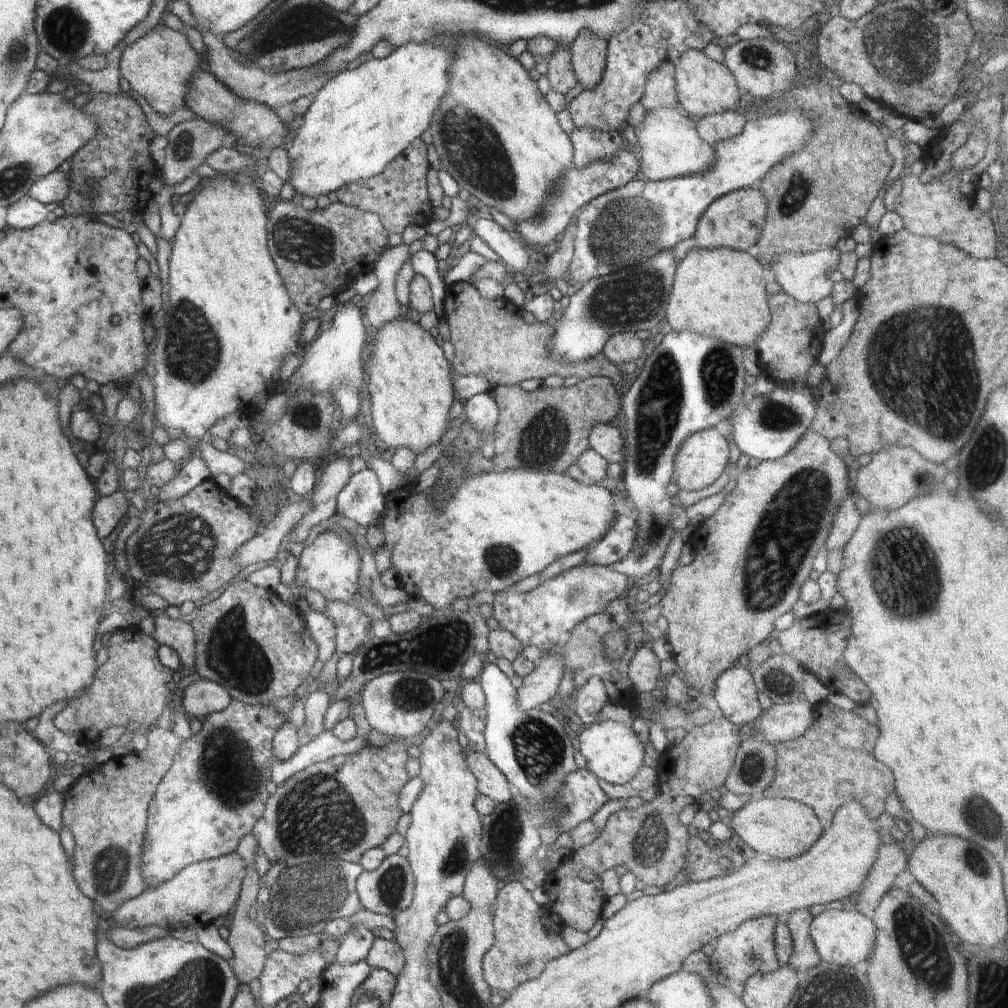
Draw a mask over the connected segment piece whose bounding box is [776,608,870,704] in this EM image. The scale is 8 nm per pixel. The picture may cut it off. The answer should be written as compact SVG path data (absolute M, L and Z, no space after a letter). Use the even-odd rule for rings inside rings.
M830 608L826 612L810 615L804 619L795 619L790 628L777 632L777 640L784 653L792 656L800 666L811 672L824 686L835 692L844 693L854 702L868 702L870 690L845 664L843 652L850 638L852 618L846 612Z

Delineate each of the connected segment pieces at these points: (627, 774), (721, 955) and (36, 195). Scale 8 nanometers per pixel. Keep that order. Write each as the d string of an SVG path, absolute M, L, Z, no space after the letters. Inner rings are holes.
M610 719L598 722L598 724L592 723L579 733L578 740L578 748L582 756L586 758L589 771L610 784L631 783L643 765L644 745L629 724Z
M762 916L750 922L744 922L734 932L727 932L716 938L715 951L712 952L710 976L716 977L720 984L730 988L736 996L741 996L744 984L756 973L776 972L779 965L775 952L775 928L778 918L773 916Z
M59 171L45 175L32 186L29 196L49 207L55 207L66 198L70 190L70 179L67 173Z

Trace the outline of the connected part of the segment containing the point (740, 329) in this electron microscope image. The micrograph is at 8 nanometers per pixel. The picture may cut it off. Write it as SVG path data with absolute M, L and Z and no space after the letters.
M692 248L682 262L677 264L667 304L668 324L674 332L696 332L720 338L738 348L754 346L754 340L770 326L771 312L766 292L766 280L762 277L764 267L748 251L730 248Z

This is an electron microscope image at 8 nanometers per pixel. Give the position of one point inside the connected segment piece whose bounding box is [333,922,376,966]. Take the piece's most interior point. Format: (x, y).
(357, 942)

